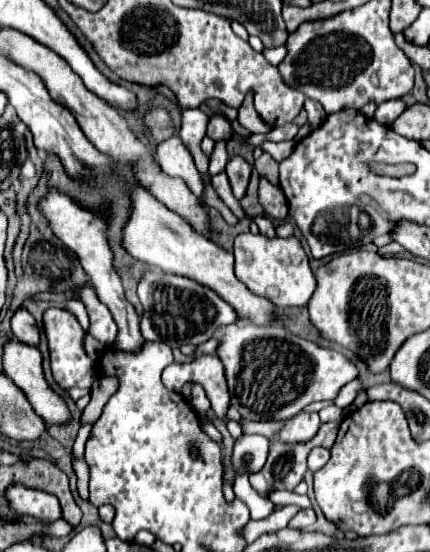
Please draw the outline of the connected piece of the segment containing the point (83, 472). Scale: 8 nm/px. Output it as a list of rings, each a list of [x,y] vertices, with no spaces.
[[[75,459],[73,469],[75,469],[77,479],[79,479],[79,495],[81,495],[81,499],[89,501],[89,465],[87,465],[87,461],[83,461],[83,459],[77,461]]]

